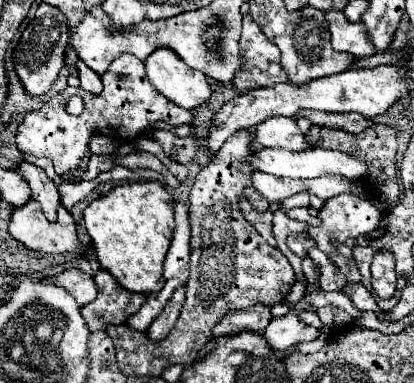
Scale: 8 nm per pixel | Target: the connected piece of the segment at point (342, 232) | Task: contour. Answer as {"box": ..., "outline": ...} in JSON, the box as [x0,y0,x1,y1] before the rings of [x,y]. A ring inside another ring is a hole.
{"box":[309,194,381,254],"outline":[[[341,194],[323,204],[319,218],[321,226],[309,226],[309,236],[315,238],[319,250],[333,254],[337,252],[337,248],[331,244],[333,238],[343,242],[353,234],[371,232],[379,224],[381,212],[367,198]]]}

